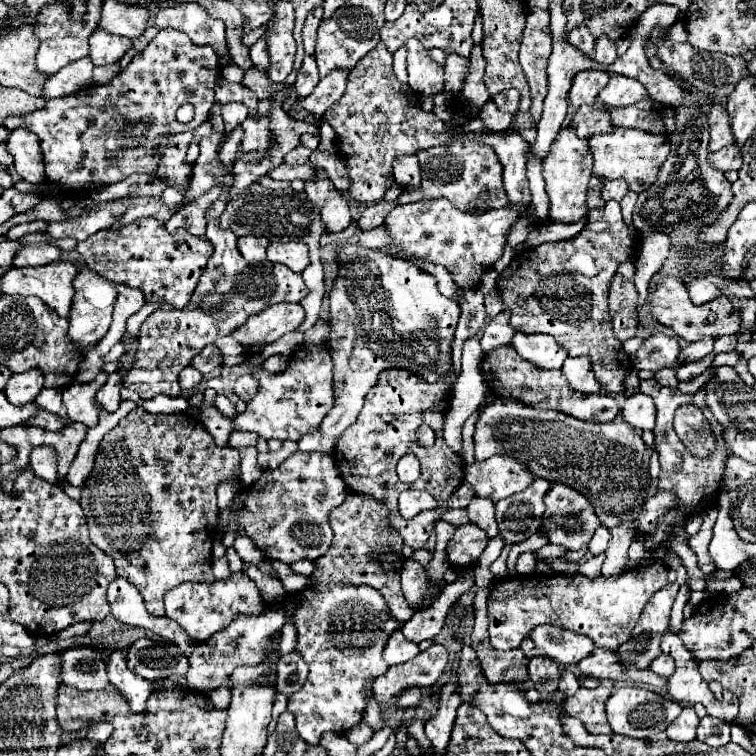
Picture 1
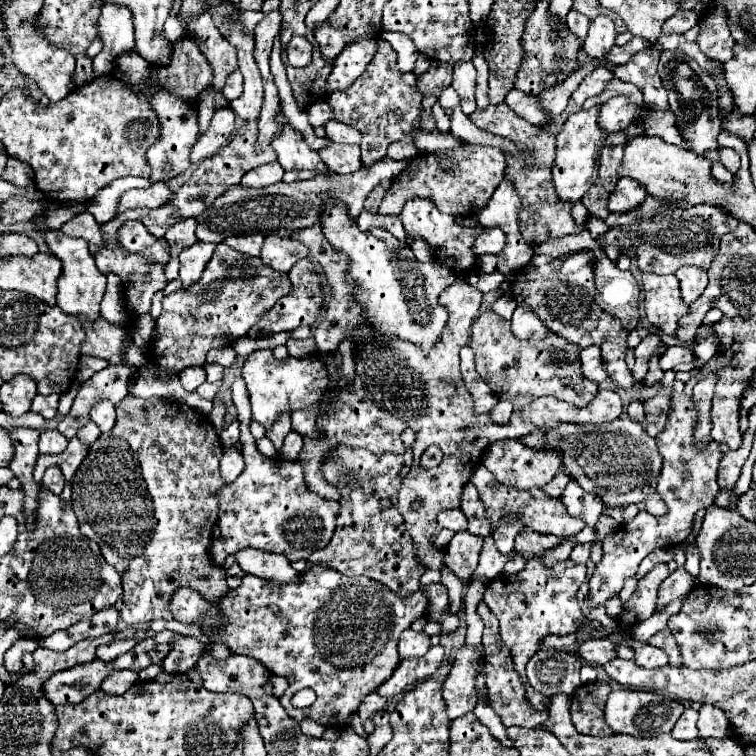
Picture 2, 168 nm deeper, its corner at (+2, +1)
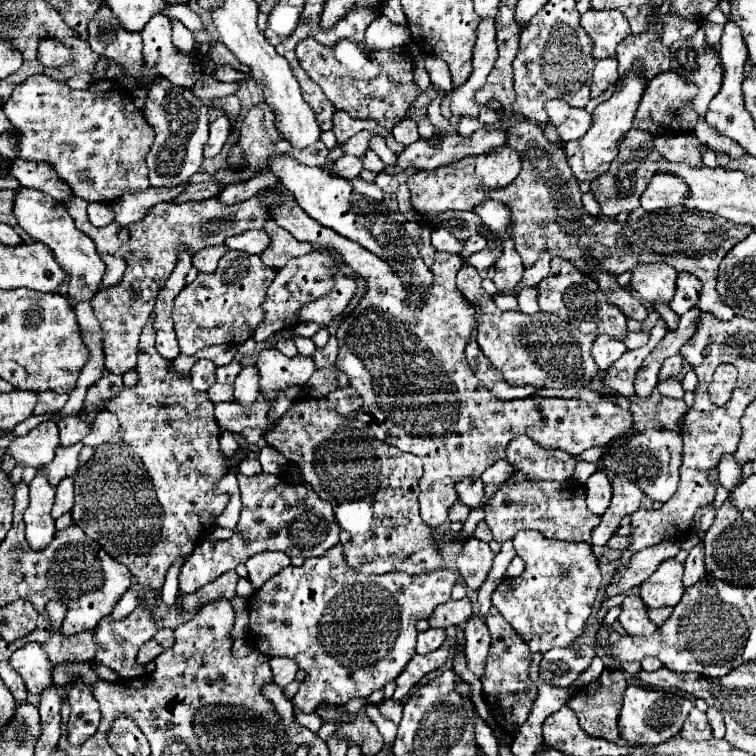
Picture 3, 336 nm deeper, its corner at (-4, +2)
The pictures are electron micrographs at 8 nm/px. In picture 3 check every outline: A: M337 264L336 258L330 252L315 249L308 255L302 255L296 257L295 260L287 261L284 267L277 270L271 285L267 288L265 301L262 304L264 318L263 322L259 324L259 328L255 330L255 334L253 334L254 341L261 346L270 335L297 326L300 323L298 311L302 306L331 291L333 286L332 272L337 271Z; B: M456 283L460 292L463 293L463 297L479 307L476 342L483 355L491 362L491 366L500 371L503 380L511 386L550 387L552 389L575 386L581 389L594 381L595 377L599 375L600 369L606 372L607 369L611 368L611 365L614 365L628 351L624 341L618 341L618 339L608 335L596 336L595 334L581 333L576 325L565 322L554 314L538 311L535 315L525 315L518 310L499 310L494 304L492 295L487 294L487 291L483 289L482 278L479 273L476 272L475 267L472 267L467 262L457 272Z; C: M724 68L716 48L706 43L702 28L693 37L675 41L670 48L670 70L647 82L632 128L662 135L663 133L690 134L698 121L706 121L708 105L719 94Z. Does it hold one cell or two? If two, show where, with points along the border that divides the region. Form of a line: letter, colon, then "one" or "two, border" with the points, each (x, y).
A: one
B: two, border (596, 336), (592, 342), (590, 354), (599, 369)
C: two, border (669, 70), (674, 70), (696, 89), (695, 95), (685, 106), (697, 115), (698, 120)

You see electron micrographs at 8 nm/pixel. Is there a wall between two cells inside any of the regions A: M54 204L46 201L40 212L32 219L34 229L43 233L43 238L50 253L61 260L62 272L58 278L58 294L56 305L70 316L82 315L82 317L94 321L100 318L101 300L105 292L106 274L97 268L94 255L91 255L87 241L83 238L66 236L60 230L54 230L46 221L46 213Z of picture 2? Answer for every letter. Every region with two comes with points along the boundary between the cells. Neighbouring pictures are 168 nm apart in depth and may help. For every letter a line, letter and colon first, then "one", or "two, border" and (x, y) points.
A: one

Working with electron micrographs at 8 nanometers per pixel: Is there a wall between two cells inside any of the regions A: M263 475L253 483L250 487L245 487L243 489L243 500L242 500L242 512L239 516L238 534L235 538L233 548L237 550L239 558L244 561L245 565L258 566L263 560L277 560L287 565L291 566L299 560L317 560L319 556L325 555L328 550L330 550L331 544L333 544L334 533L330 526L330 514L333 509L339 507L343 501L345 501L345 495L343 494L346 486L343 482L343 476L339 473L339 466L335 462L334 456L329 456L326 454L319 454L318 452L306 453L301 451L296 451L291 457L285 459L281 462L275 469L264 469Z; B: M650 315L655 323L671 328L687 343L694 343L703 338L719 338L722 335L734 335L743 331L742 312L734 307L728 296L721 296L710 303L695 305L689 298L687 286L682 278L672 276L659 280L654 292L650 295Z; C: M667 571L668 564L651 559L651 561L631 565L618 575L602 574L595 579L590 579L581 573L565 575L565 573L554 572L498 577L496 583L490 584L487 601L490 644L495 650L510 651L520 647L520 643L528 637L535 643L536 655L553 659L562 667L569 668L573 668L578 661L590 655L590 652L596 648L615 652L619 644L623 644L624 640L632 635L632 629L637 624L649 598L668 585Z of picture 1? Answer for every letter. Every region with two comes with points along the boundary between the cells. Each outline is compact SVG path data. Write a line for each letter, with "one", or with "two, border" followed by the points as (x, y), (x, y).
A: two, border (238, 534), (245, 534), (267, 558)
B: one
C: two, border (528, 636), (538, 624), (549, 623), (585, 635), (596, 647)

